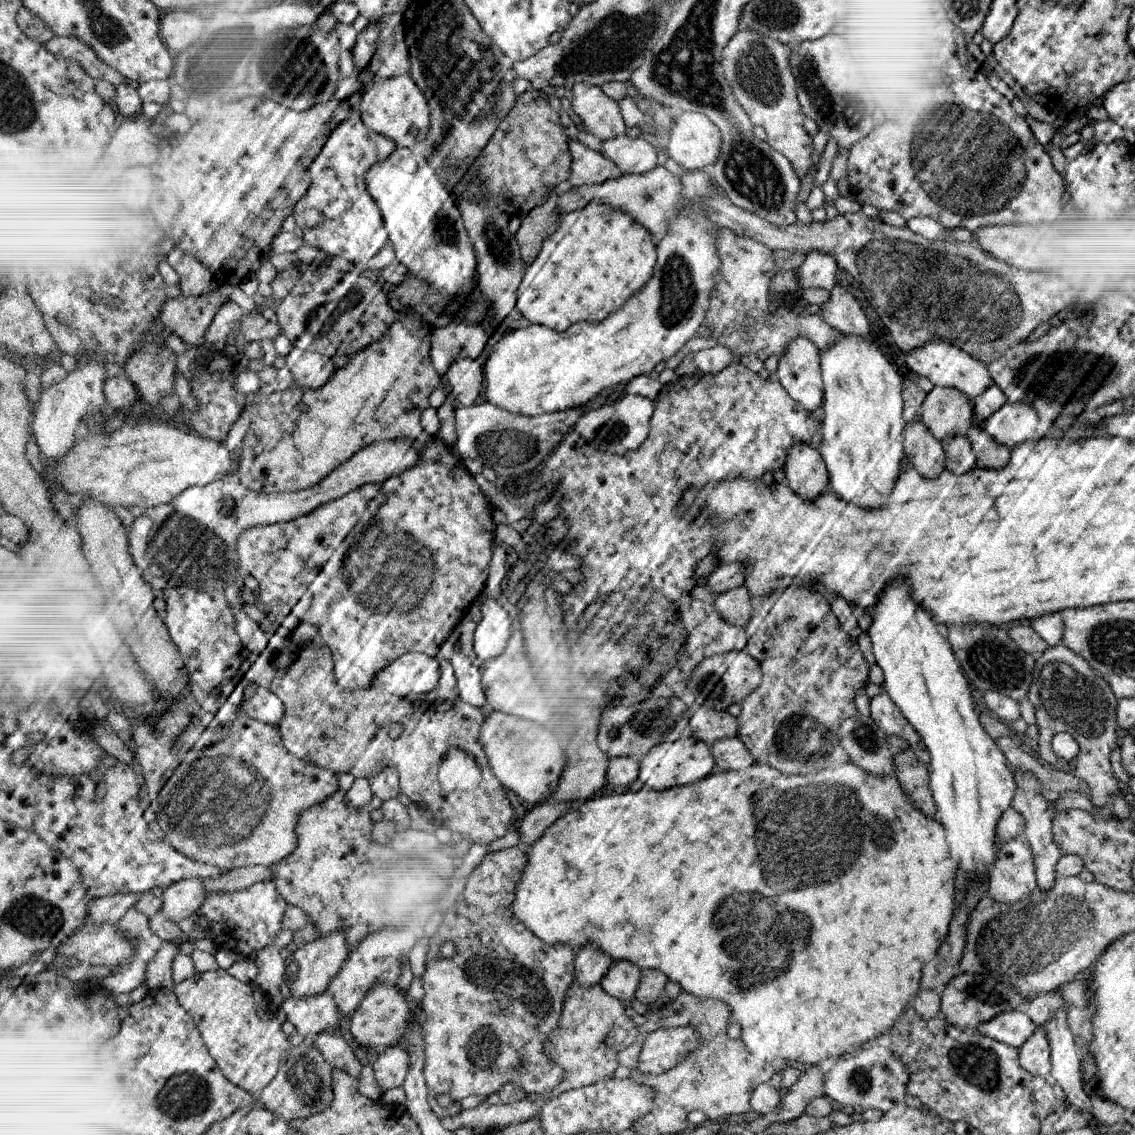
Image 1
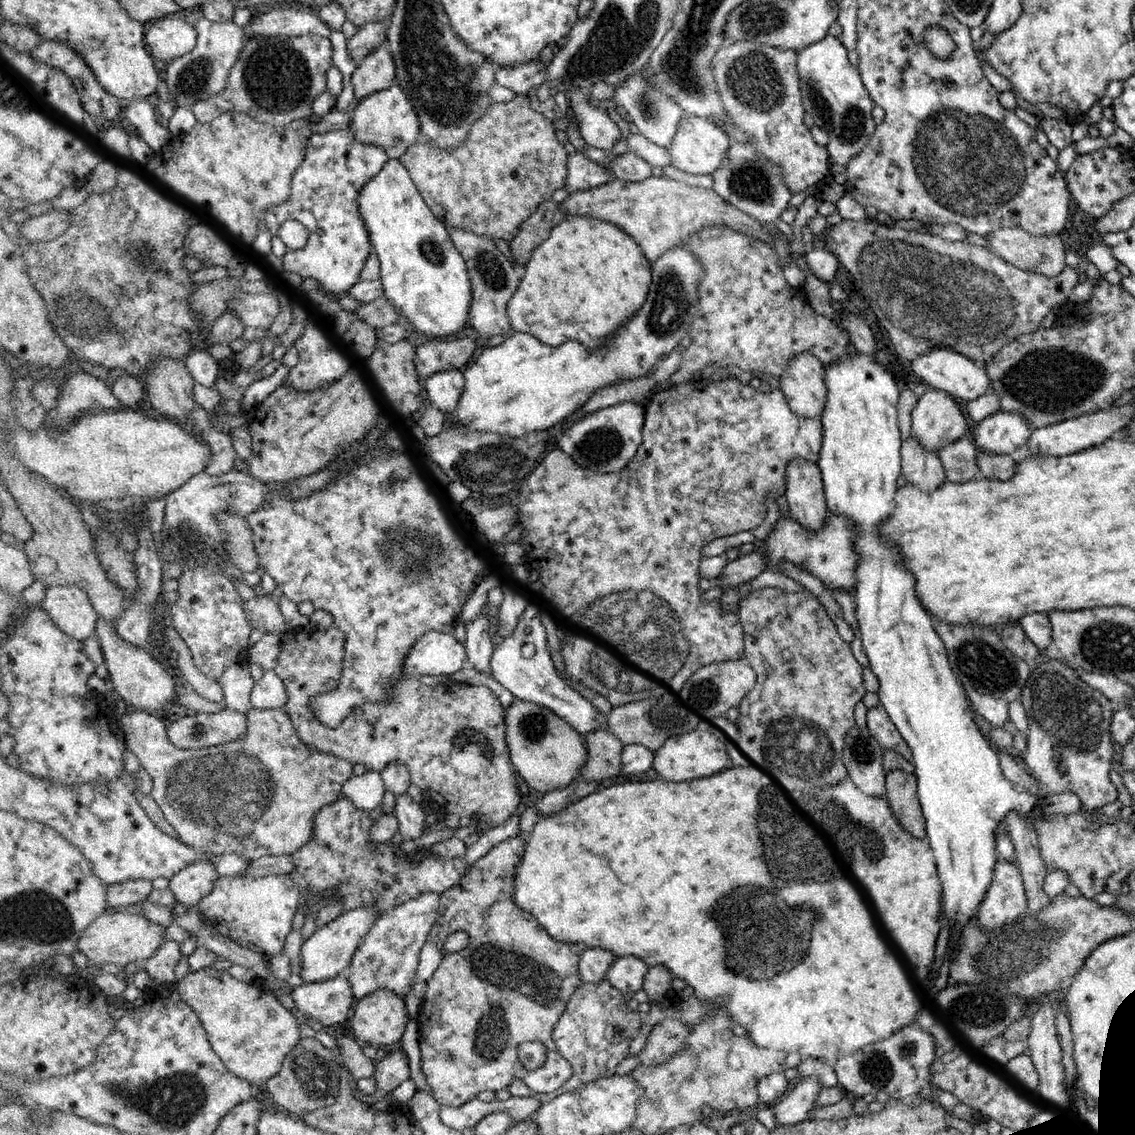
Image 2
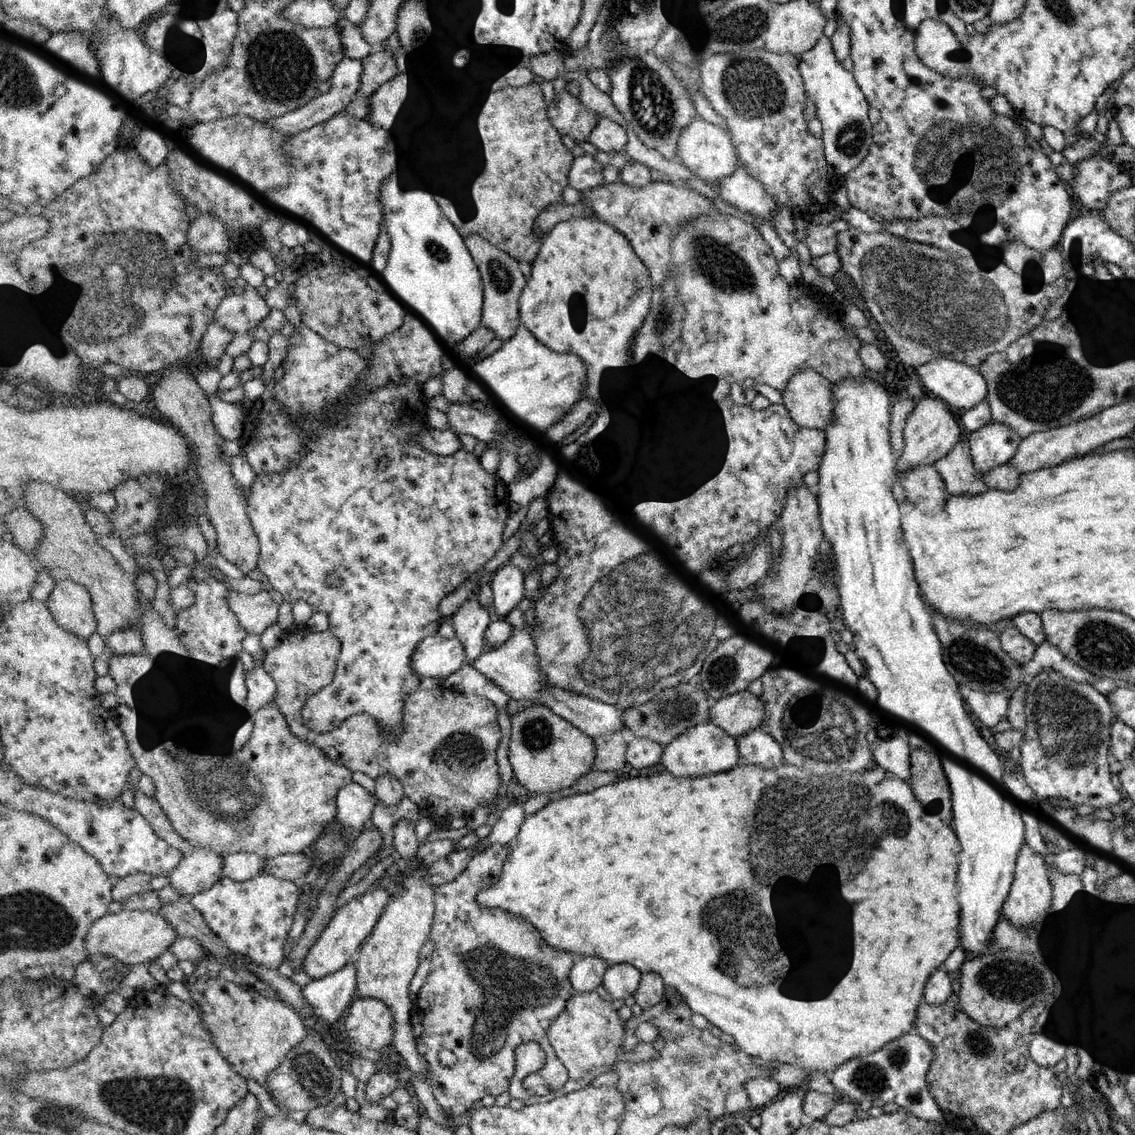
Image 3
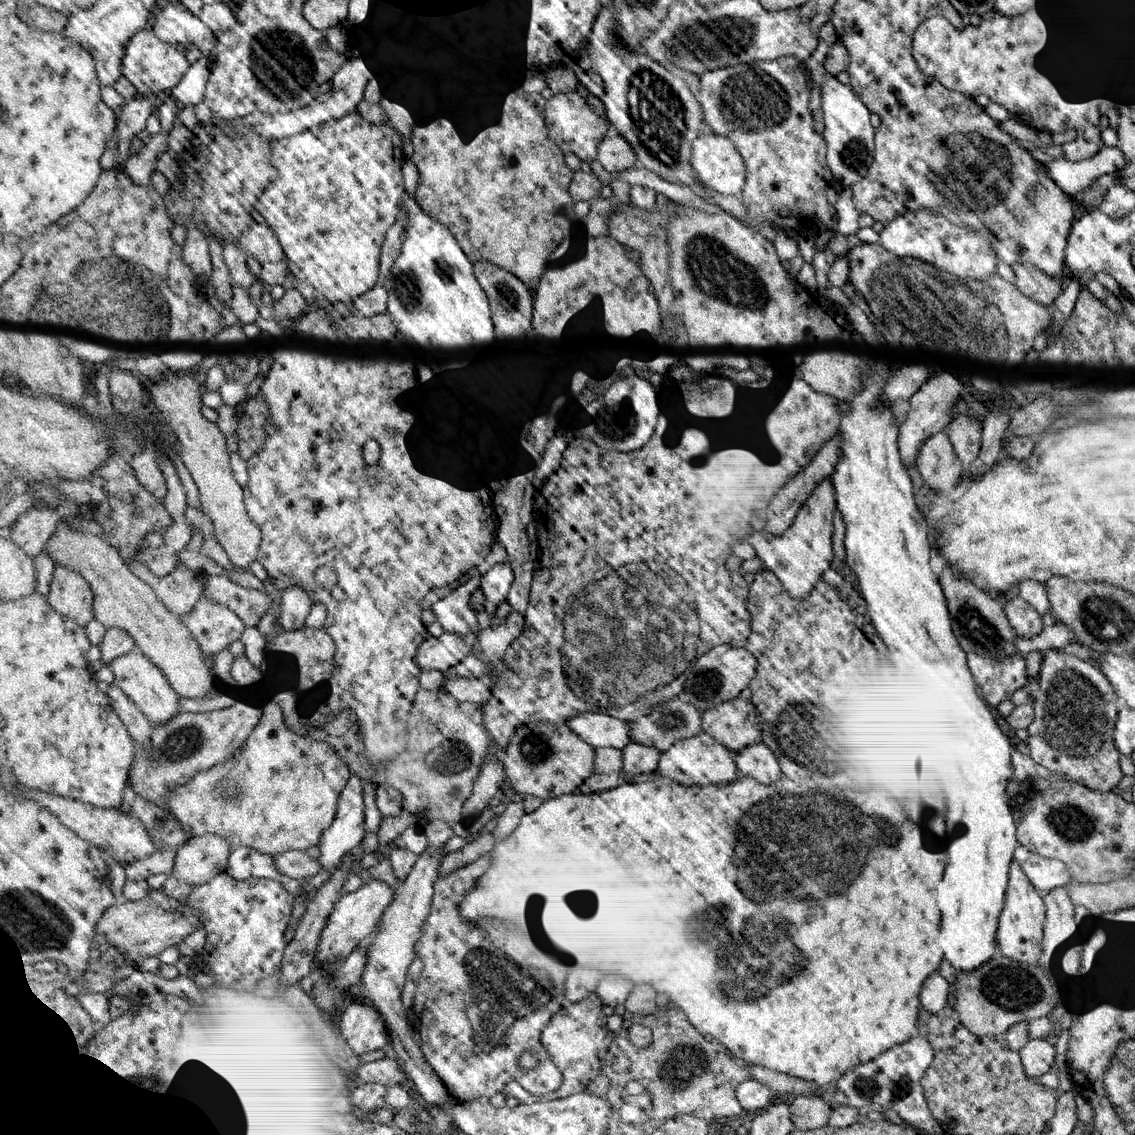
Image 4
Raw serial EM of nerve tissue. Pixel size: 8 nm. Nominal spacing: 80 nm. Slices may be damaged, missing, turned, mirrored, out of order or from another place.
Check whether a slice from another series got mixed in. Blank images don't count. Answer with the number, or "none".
none

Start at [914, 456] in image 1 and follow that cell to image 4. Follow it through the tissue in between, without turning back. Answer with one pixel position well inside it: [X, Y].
[937, 461]

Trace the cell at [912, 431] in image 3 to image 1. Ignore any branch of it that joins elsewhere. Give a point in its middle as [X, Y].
[947, 411]

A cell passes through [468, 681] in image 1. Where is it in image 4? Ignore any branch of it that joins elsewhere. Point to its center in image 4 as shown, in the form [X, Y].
[457, 619]

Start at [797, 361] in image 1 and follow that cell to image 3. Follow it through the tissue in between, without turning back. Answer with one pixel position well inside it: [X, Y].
[808, 395]

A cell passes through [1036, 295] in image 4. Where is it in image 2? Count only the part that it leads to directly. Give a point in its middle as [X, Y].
[1044, 255]

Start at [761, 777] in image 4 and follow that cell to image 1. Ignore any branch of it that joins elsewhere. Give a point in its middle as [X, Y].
[731, 754]

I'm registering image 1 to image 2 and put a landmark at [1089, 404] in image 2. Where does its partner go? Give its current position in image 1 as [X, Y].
[1091, 402]

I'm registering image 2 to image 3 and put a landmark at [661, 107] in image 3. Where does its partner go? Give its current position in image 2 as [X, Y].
[660, 107]

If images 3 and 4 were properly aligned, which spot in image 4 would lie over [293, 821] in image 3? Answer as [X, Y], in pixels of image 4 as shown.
[289, 822]

